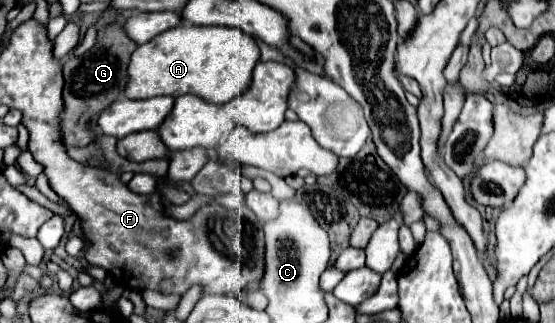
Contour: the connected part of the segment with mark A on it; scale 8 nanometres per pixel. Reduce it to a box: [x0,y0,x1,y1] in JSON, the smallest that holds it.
[123,25,259,103]

